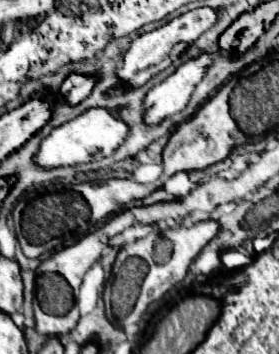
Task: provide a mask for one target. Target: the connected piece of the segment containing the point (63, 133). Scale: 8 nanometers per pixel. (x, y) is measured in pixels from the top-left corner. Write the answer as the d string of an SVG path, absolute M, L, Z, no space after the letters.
M121 107L87 109L79 117L55 127L51 131L51 135L41 143L41 149L35 155L35 163L51 169L51 167L59 167L59 165L75 165L75 163L97 161L97 159L111 155L127 139L127 133L129 133L129 125L117 117L119 109Z

